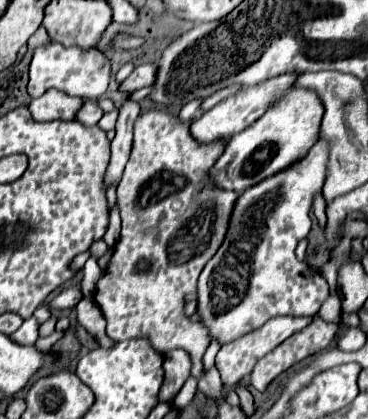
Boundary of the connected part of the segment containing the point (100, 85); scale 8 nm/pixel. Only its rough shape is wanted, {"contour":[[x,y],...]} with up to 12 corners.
{"contour":[[46,43],[28,95],[48,89],[98,99],[110,81],[102,51]]}

